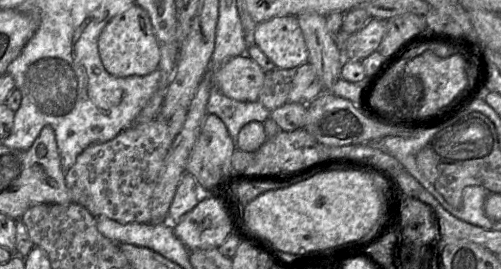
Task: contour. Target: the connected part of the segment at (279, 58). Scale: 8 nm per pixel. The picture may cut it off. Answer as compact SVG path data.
M278 16L257 23L251 35L257 45L279 69L296 69L308 62L308 49L298 19Z

